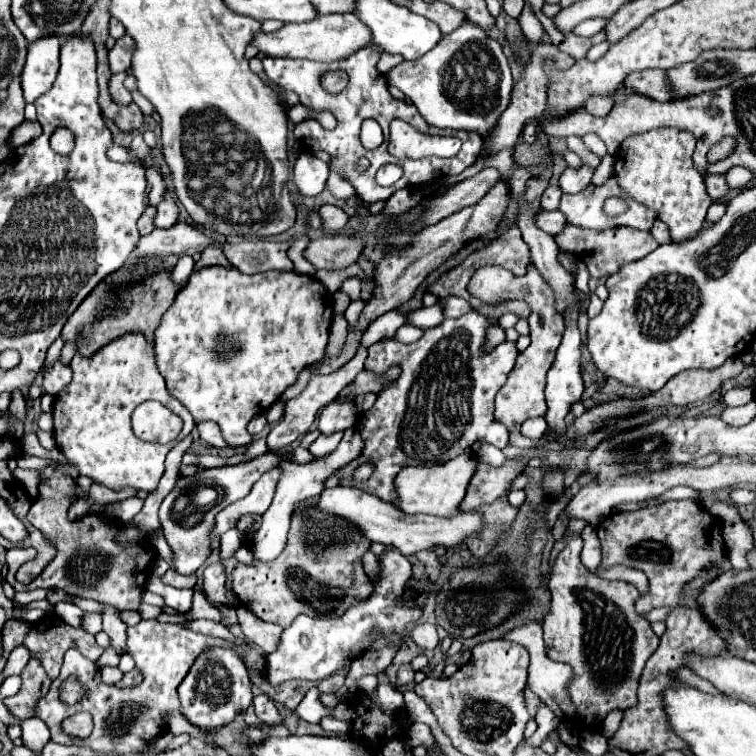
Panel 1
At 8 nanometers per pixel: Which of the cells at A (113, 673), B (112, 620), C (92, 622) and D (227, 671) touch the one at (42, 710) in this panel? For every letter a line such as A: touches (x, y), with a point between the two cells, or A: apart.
A: touches (104, 680)
B: touches (125, 639)
C: apart
D: touches (196, 660)

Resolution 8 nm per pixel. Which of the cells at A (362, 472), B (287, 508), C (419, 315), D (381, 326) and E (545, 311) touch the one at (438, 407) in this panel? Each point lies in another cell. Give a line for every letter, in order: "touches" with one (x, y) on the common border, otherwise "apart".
A: touches (359, 465)
B: touches (360, 450)
C: touches (434, 325)
D: touches (380, 340)
E: touches (498, 391)

